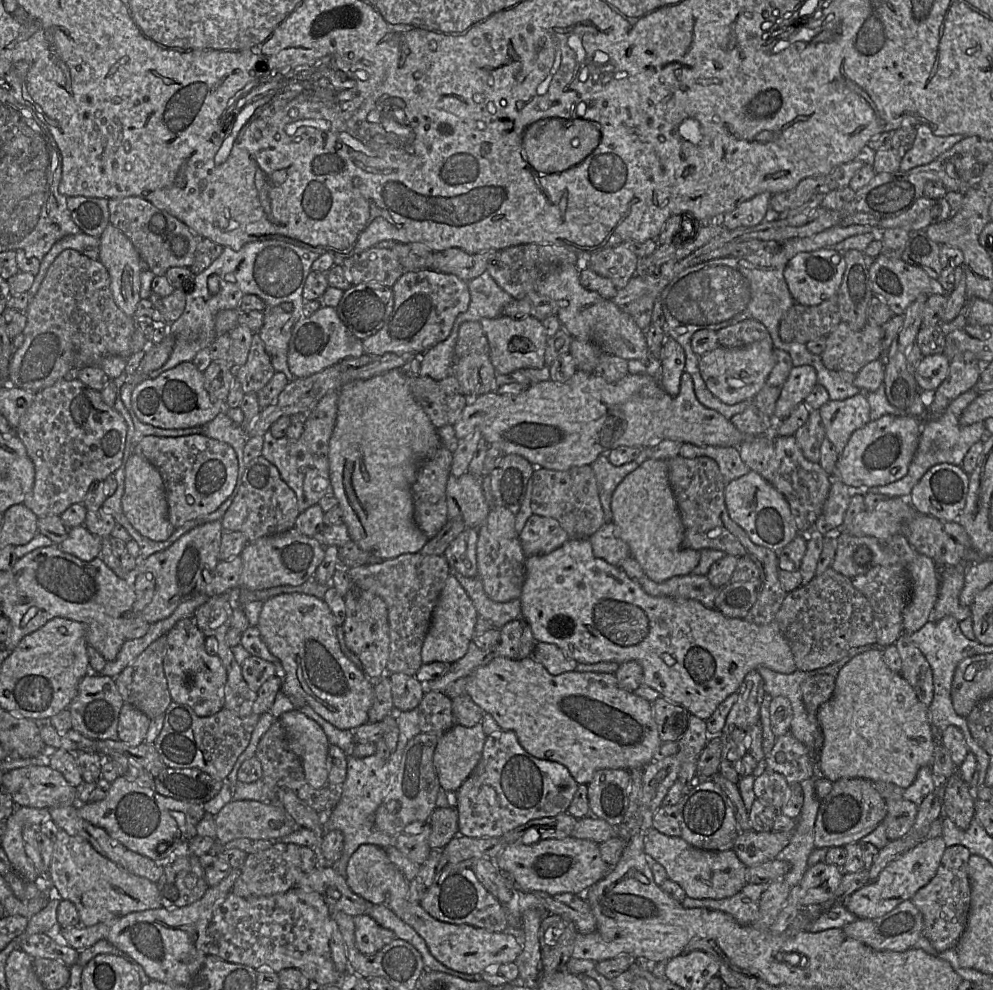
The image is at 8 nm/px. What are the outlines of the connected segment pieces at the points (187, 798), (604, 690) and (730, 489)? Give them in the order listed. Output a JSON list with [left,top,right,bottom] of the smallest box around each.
[[154,767,224,805],[465,656,662,785],[724,471,799,552]]

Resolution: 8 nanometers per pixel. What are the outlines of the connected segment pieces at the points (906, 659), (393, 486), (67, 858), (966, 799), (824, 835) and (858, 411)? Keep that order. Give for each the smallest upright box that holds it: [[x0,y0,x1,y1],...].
[[895,633,934,707],[329,368,442,560],[48,829,162,927],[943,768,975,830],[814,778,886,849],[819,392,870,455]]

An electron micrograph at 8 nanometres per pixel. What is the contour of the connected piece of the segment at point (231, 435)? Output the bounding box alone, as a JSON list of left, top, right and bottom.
[202,413,248,488]

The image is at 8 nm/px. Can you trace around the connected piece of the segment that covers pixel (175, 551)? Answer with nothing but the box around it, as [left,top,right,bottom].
[99,520,223,624]

